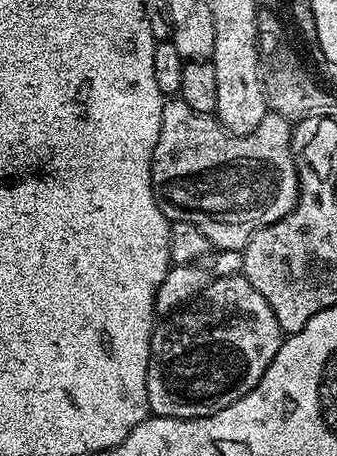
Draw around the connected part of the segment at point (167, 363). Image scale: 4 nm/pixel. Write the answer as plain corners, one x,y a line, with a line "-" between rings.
243,273
231,274
225,278
219,276
213,277
209,281
207,288
199,296
192,299
186,308
181,308
167,315
161,322
164,323
161,326
159,323
153,329
152,343
150,344
148,408
153,415
162,418
209,418
214,412
222,412
222,408
230,408
230,404
242,400
242,396
246,396
246,392
250,392
256,387
258,380
266,372
266,368
270,368
274,356
278,356
278,348
282,341
282,331
278,320
274,316
274,308
270,308
270,304
266,304
262,292
258,292
258,288
254,288
254,284
250,284
250,280
246,280

